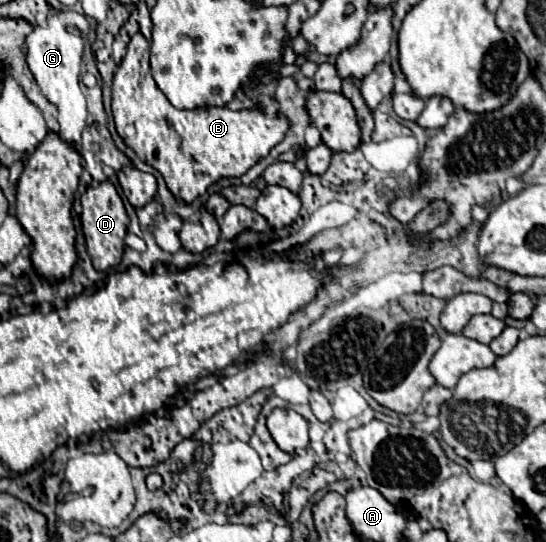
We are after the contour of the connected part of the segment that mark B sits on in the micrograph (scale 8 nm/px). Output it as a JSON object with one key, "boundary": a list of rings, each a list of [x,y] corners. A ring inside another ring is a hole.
{"boundary":[[[134,34],[128,44],[126,56],[122,58],[122,62],[114,74],[112,116],[114,116],[116,130],[122,136],[122,140],[126,142],[126,146],[130,146],[146,164],[150,164],[152,168],[156,168],[162,174],[168,190],[182,204],[190,204],[192,200],[196,200],[200,194],[204,194],[208,190],[208,186],[212,186],[220,178],[240,178],[260,158],[268,156],[268,150],[272,150],[278,142],[282,142],[282,138],[290,126],[288,120],[278,114],[266,116],[266,112],[260,108],[242,110],[242,112],[234,112],[226,106],[202,106],[202,108],[194,108],[194,110],[174,108],[168,102],[168,98],[160,92],[160,88],[156,86],[156,82],[150,74],[148,56],[150,56],[148,40],[142,34]]]}

